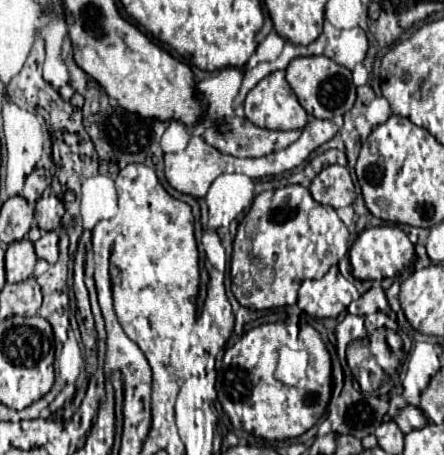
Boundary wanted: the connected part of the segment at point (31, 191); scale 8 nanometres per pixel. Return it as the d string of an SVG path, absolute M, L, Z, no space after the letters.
M35 169L35 171L25 179L23 197L29 201L29 205L33 205L49 185L51 185L51 175L49 175L45 169Z

